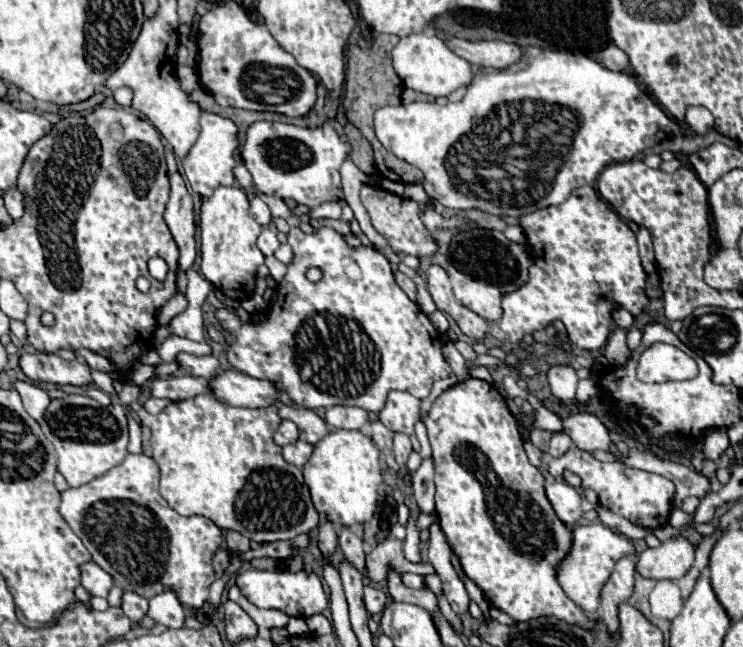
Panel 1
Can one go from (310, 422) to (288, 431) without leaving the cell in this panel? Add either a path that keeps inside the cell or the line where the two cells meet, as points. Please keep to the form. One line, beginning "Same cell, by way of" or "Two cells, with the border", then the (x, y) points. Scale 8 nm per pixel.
Two cells, with the border (282, 419), (291, 420), (291, 422), (294, 422), (297, 425), (297, 428), (300, 432), (300, 439)

